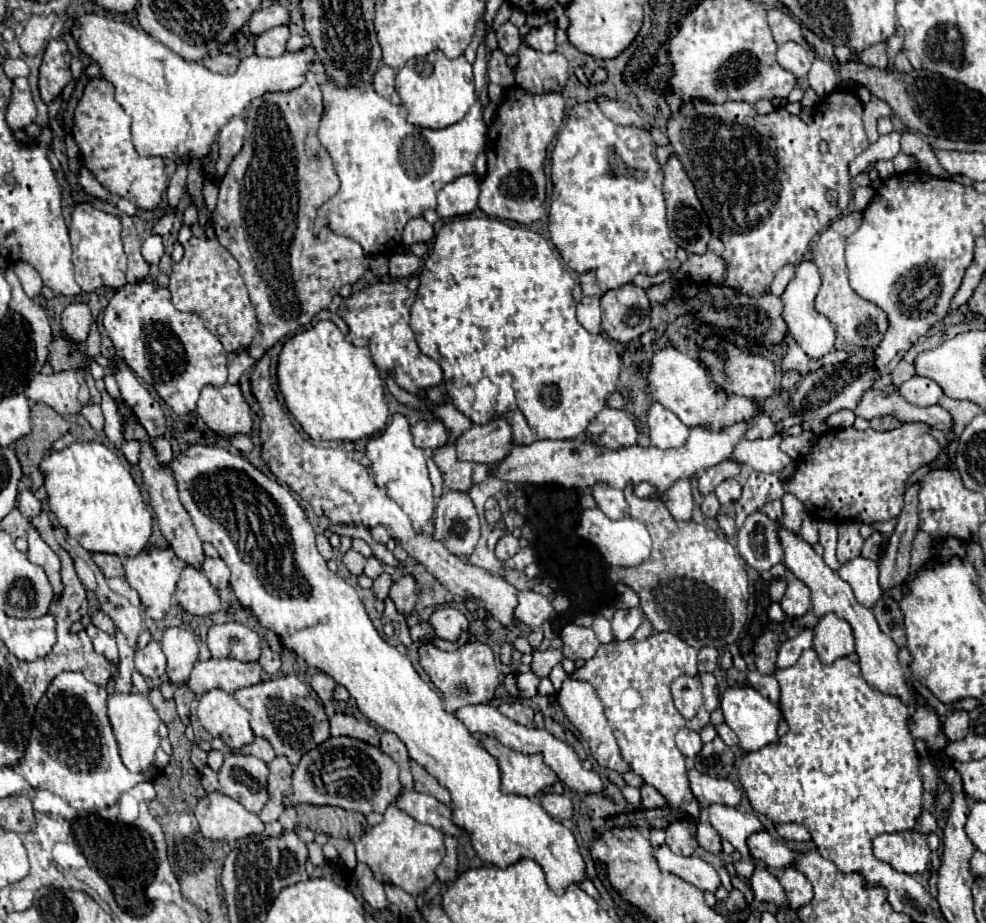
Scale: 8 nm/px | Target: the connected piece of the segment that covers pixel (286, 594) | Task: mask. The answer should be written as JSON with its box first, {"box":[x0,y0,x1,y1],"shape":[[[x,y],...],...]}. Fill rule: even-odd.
{"box":[169,445,585,895],"shape":[[[191,445],[187,451],[173,457],[169,467],[175,475],[179,499],[187,509],[201,541],[211,543],[231,569],[231,589],[239,605],[251,611],[251,615],[265,629],[275,633],[283,647],[291,649],[307,665],[325,671],[339,685],[343,685],[351,697],[355,697],[359,711],[369,721],[385,731],[395,733],[407,745],[409,757],[423,765],[443,787],[449,789],[453,797],[453,823],[469,833],[479,859],[501,869],[515,865],[519,859],[533,859],[541,865],[547,885],[557,895],[561,895],[569,883],[579,883],[585,879],[585,863],[573,833],[559,821],[553,821],[539,803],[533,805],[529,797],[501,793],[501,771],[497,761],[481,747],[481,743],[455,715],[443,709],[439,695],[419,677],[411,661],[379,637],[355,587],[333,573],[327,567],[327,561],[319,555],[315,545],[315,529],[289,489],[265,477],[241,455],[231,455],[217,445]]]}

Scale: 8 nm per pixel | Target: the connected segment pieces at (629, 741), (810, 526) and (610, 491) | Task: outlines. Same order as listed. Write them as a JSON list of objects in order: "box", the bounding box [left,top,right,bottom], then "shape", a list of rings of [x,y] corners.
[{"box":[571,633,719,827],"shape":[[[655,633],[645,641],[611,641],[607,645],[599,645],[597,653],[581,667],[571,673],[573,679],[583,679],[591,683],[605,707],[605,717],[613,727],[613,735],[617,737],[623,761],[631,767],[633,773],[643,777],[643,781],[655,787],[665,799],[667,807],[679,807],[687,813],[689,823],[695,827],[699,823],[701,805],[691,793],[685,757],[679,753],[675,745],[675,733],[681,727],[703,729],[709,725],[709,715],[715,711],[719,703],[719,689],[715,695],[715,677],[711,673],[703,673],[703,697],[705,703],[691,721],[685,721],[671,699],[671,679],[683,673],[697,673],[697,651],[671,633]]]},{"box":[799,519,819,543],"shape":[[[805,519],[803,521],[803,525],[801,525],[801,531],[799,531],[799,535],[807,541],[807,543],[817,543],[817,537],[819,537],[819,533],[817,533],[817,521],[815,519]]]},{"box":[593,483,627,519],"shape":[[[597,483],[593,487],[593,497],[597,501],[597,507],[609,517],[609,519],[623,519],[627,515],[627,501],[621,489],[609,487],[605,483]]]}]

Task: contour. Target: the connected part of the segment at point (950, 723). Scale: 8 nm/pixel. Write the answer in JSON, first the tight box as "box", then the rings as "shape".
{"box":[943,711,969,741],"shape":[[[955,711],[951,717],[947,717],[943,731],[949,741],[959,741],[967,735],[967,727],[969,727],[967,711]]]}

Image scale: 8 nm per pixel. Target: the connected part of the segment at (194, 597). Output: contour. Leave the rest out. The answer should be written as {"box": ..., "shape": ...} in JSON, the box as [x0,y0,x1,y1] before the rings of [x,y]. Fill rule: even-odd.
{"box":[175,567,221,615],"shape":[[[185,567],[181,571],[175,597],[191,615],[211,615],[221,607],[217,591],[209,585],[207,577],[193,567]]]}

